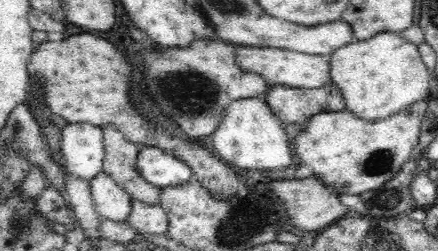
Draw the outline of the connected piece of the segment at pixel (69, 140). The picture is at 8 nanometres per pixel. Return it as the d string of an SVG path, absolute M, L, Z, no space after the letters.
M79 123L61 128L60 162L62 170L72 178L93 180L102 171L105 143L101 127Z

